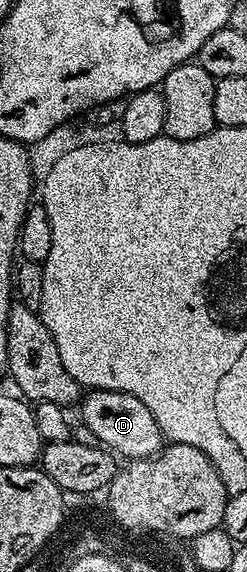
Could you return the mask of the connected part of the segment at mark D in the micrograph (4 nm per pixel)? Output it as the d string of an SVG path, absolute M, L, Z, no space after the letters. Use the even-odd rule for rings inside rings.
M98 388L89 391L78 405L79 423L85 424L94 432L98 445L125 461L150 460L157 456L166 441L158 422L154 422L154 414L146 410L134 394L122 394L118 390ZM124 456L124 457L123 457Z

